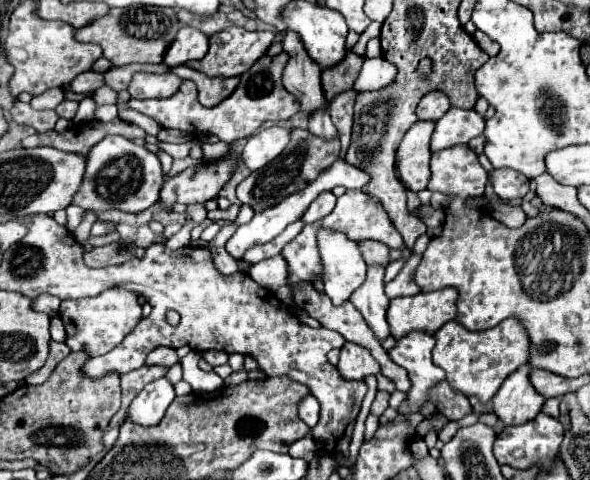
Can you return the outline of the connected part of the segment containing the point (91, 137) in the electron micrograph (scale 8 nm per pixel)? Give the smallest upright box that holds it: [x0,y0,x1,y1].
[22,118,146,154]

